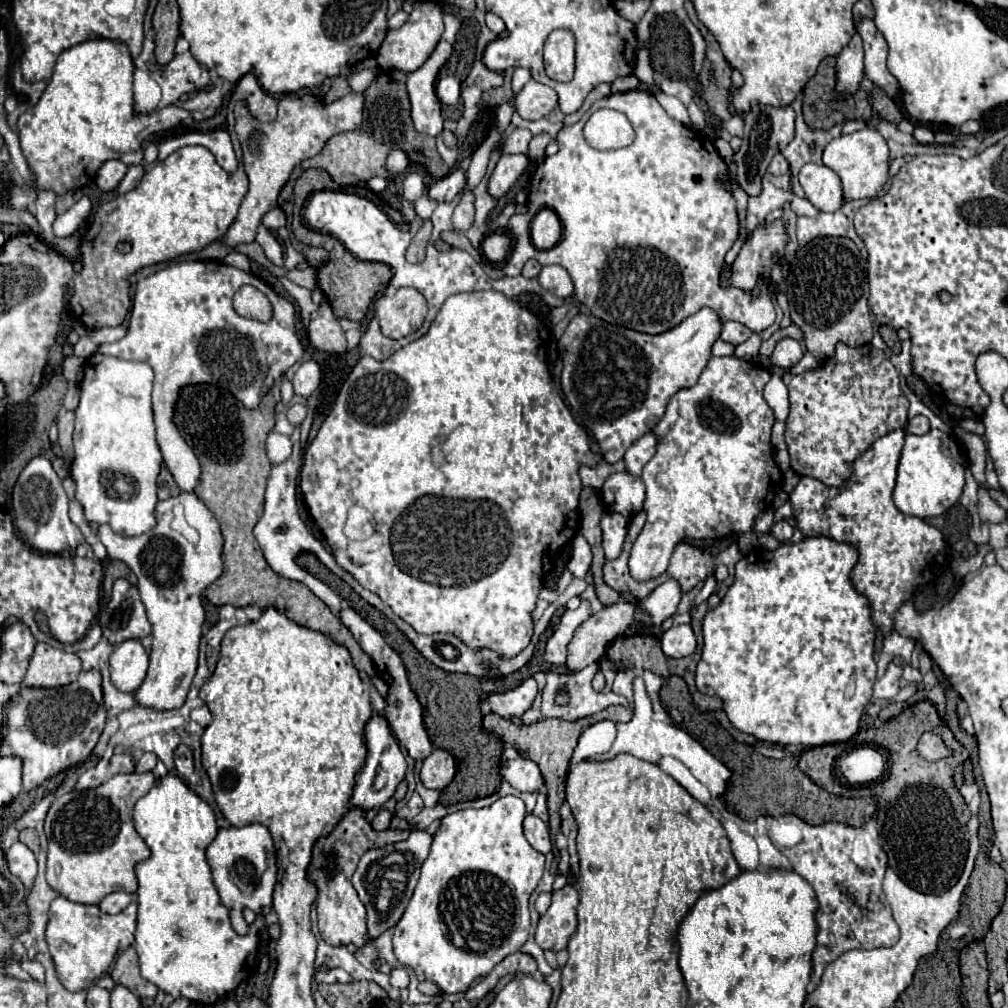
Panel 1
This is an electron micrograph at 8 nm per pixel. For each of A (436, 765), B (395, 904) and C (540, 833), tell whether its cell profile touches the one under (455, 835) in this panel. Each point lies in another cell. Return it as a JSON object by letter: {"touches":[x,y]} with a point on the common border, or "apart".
{"A":"apart","B":{"touches":[417,881]},"C":{"touches":[527,839]}}

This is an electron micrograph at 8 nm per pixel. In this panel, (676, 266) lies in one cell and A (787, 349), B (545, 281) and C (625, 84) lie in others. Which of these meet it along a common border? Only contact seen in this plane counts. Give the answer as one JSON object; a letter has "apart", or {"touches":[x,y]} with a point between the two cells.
{"A":"apart","B":{"touches":[567,273]},"C":{"touches":[624,91]}}

